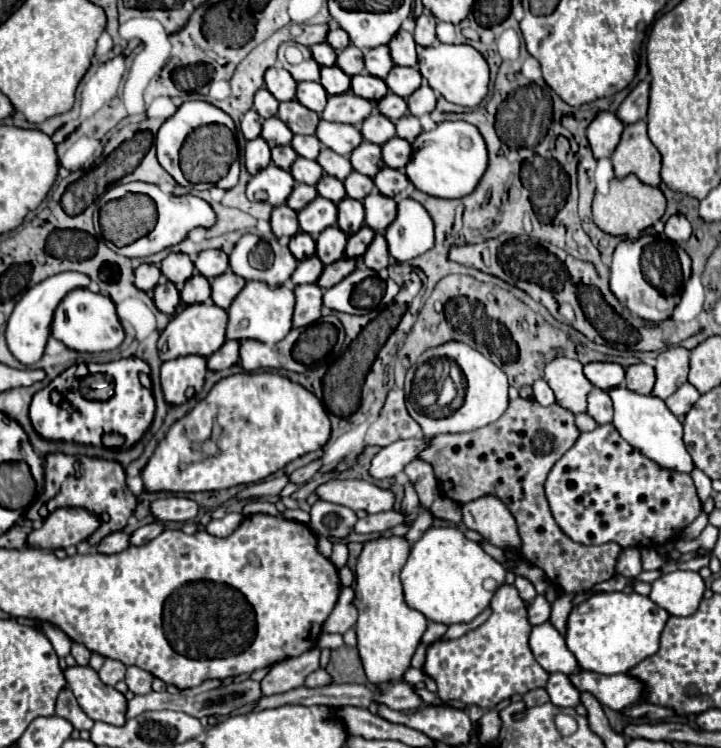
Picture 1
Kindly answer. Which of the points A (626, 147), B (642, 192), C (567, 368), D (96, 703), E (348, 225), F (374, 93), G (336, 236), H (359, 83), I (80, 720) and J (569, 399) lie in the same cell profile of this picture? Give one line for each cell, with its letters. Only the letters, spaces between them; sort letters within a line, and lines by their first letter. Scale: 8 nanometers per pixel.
A
B
C J
D
E
F H
G
I

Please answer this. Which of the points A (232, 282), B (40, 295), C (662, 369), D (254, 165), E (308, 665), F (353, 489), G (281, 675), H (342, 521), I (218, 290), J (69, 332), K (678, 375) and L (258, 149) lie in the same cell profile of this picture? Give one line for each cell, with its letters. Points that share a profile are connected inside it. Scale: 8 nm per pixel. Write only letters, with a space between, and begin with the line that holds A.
A I
B
C K
D L
E G
F
H
J

